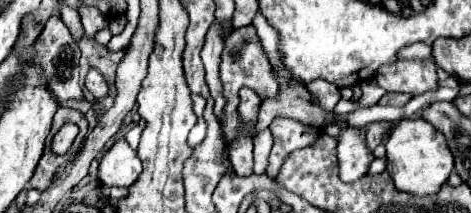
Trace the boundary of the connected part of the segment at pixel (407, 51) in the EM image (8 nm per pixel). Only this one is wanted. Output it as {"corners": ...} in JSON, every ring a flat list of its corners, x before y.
{"corners":[[411,44,407,48,402,48,397,54,398,60,429,60,431,58,431,46,427,44]]}

